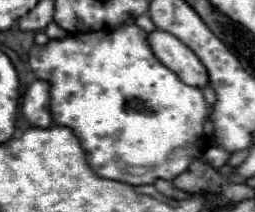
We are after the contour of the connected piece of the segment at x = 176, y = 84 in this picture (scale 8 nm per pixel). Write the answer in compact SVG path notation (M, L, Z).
M121 24L113 30L99 30L99 32L79 32L79 34L67 34L65 38L59 40L49 40L47 44L33 44L33 48L29 50L29 66L35 74L35 78L41 78L45 82L49 82L49 112L53 116L53 122L59 126L69 126L79 142L81 148L89 154L89 166L93 166L93 172L101 178L109 178L109 180L117 180L117 182L125 182L131 186L143 186L143 184L153 184L159 178L165 180L173 180L177 174L185 172L189 162L193 158L197 158L203 148L207 148L205 136L203 136L203 124L207 120L207 102L203 98L203 92L199 88L193 86L185 86L177 74L173 74L169 68L165 68L153 54L149 40L147 40L147 32L143 28L139 28L137 24Z

